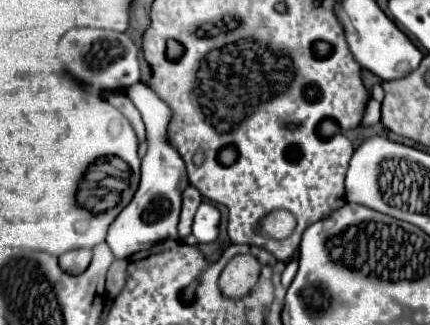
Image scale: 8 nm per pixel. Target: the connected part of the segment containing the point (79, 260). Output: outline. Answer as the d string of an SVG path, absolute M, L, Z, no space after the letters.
M75 249L75 251L63 253L59 257L59 265L61 265L63 271L67 271L71 275L79 275L79 273L83 273L89 267L91 257L93 257L91 249Z

